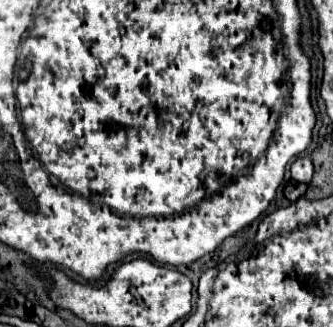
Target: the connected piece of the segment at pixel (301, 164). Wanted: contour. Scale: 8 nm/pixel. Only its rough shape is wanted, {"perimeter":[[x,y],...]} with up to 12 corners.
{"perimeter":[[299,157],[291,165],[291,177],[299,183],[311,183],[313,163]]}

